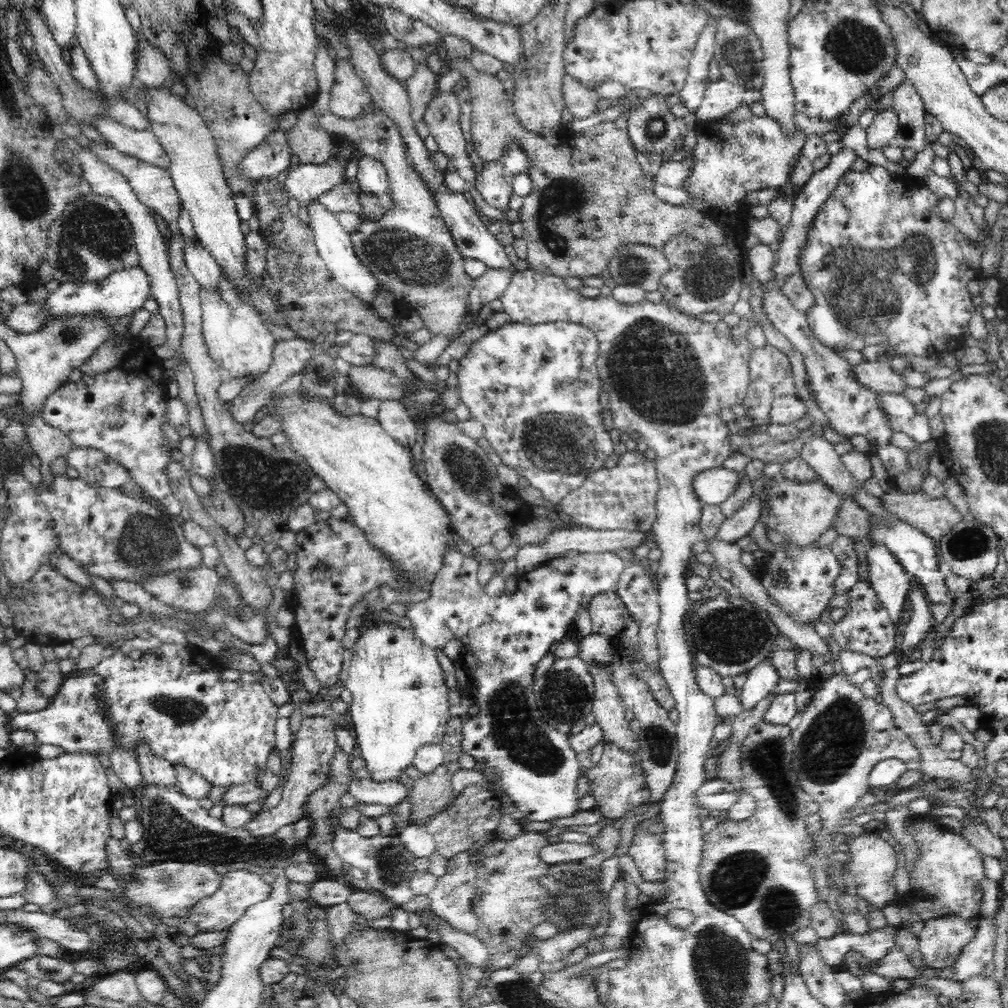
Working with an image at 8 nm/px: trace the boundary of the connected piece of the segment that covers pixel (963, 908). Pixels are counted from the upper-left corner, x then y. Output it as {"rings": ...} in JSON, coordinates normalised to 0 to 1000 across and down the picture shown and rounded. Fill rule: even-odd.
{"rings":[[[905,810],[899,817],[899,821],[902,821],[903,829],[906,829],[907,839],[910,841],[910,849],[906,853],[905,870],[903,870],[905,883],[917,891],[919,889],[935,891],[935,893],[915,893],[911,897],[911,905],[905,905],[907,911],[890,921],[888,927],[888,937],[901,949],[904,957],[910,961],[916,961],[919,958],[912,942],[912,930],[903,924],[903,919],[910,914],[919,915],[940,908],[948,908],[954,912],[966,912],[966,909],[970,909],[970,905],[966,905],[966,903],[972,901],[973,893],[966,891],[970,885],[970,877],[966,877],[966,875],[970,875],[974,871],[978,872],[975,859],[977,850],[968,841],[965,841],[952,826],[948,827],[930,815],[921,814],[919,811]]]}

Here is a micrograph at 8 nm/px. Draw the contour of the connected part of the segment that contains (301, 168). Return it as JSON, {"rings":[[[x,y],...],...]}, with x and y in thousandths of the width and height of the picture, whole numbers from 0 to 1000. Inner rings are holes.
{"rings":[[[343,143],[337,151],[321,161],[321,163],[300,163],[289,165],[286,175],[281,181],[281,187],[286,195],[296,199],[296,215],[302,223],[307,222],[305,205],[310,199],[321,191],[324,191],[333,182],[343,181],[343,164],[351,159],[349,153],[351,144]]]}

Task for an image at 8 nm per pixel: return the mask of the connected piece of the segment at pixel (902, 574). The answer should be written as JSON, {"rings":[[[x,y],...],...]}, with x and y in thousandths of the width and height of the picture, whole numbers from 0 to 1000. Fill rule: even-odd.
{"rings":[[[865,540],[860,547],[862,578],[890,623],[907,575],[880,544],[876,540]]]}

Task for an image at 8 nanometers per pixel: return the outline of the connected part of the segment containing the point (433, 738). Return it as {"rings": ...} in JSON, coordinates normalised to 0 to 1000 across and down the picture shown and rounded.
{"rings":[[[363,613],[361,619],[355,622],[358,630],[349,643],[347,665],[342,676],[343,682],[349,689],[347,701],[347,714],[349,722],[355,732],[357,750],[363,754],[365,764],[369,766],[369,776],[379,774],[395,774],[397,764],[405,762],[410,756],[413,745],[421,739],[438,738],[442,719],[446,714],[446,696],[444,695],[444,683],[440,675],[440,663],[435,656],[433,644],[423,641],[410,627],[401,625],[389,617],[370,619]]]}

